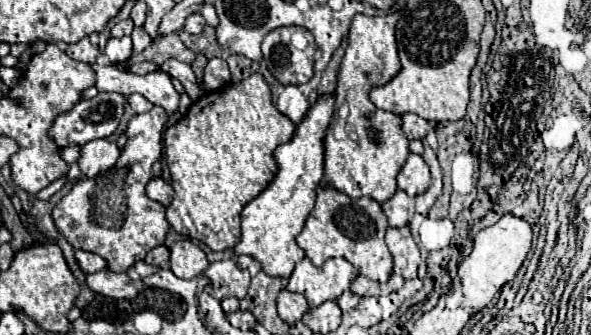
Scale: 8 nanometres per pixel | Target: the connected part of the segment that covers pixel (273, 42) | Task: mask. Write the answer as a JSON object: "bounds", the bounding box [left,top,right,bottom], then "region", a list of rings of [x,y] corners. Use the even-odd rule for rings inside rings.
{"bounds":[263,27,315,85],"region":[[[279,27],[263,39],[263,59],[275,79],[283,85],[303,85],[313,77],[315,39],[303,27]],[[301,31],[307,37],[307,47],[297,49],[291,43],[291,35]]]}

